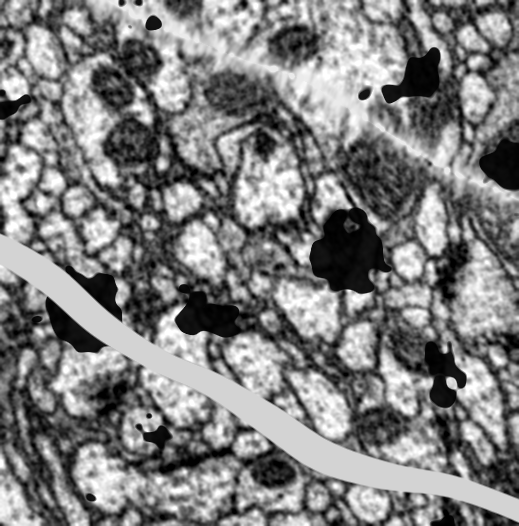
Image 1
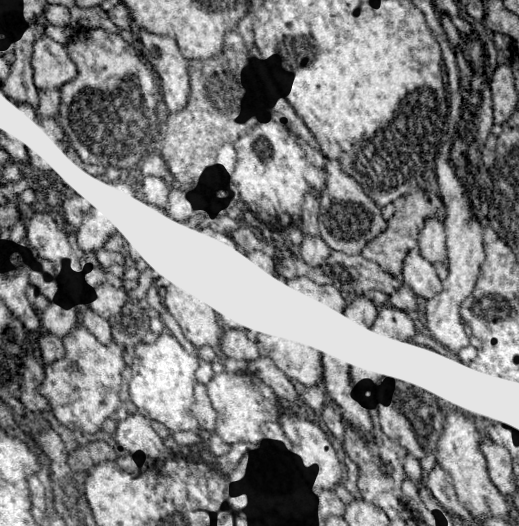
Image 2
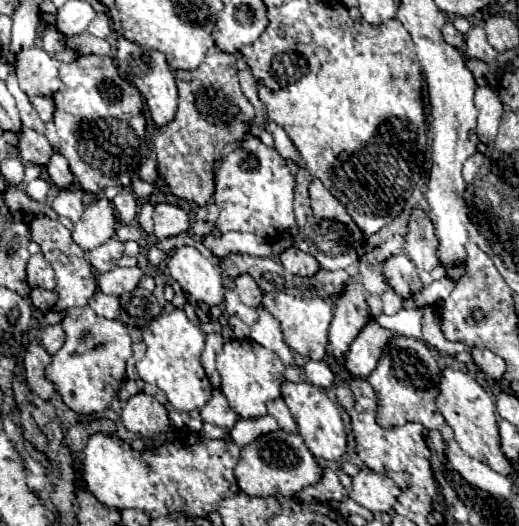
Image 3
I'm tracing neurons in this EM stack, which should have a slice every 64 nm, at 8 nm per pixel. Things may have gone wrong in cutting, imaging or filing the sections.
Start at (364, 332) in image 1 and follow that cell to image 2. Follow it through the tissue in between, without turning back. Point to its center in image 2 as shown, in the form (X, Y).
(392, 326)

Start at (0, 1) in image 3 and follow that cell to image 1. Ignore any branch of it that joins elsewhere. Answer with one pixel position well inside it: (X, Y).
(21, 8)

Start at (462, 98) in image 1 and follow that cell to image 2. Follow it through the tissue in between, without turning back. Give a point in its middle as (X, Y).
(504, 95)

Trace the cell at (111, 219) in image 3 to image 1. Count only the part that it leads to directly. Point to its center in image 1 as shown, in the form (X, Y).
(97, 230)

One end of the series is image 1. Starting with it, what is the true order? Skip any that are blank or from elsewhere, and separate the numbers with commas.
1, 3, 2

